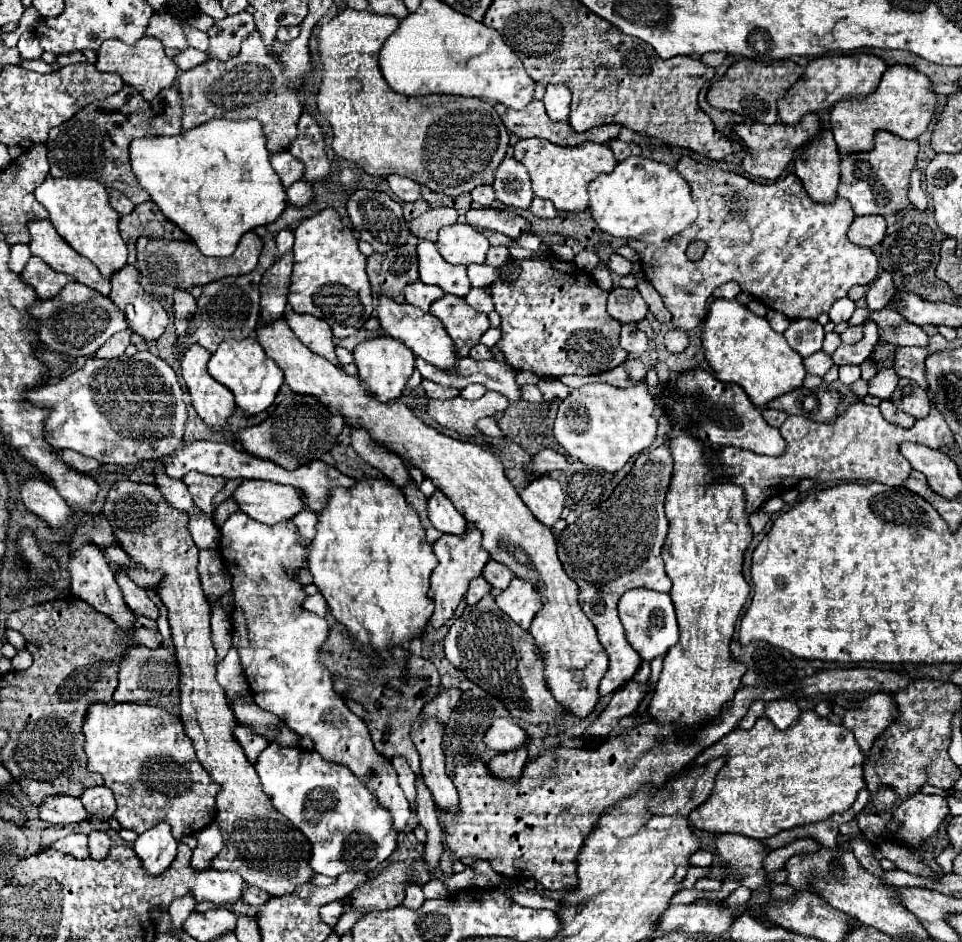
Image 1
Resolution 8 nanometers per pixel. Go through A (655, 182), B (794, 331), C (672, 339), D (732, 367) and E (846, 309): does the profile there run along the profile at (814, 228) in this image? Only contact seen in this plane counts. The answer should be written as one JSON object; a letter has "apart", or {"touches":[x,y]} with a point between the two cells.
{"A":{"touches":[688,225]},"B":{"touches":[803,318]},"C":{"touches":[679,329]},"D":{"touches":[704,318]},"E":{"touches":[834,303]}}

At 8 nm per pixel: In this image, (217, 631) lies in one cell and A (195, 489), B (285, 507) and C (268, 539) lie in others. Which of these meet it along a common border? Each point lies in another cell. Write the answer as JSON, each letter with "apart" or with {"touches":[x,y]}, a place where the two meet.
{"A":"apart","B":"apart","C":{"touches":[231,632]}}

